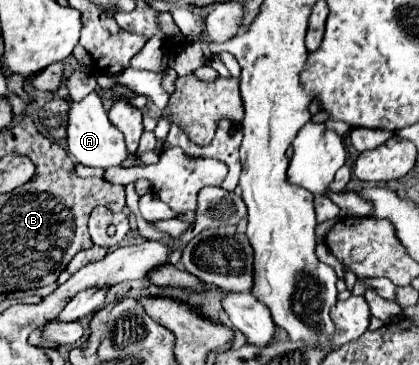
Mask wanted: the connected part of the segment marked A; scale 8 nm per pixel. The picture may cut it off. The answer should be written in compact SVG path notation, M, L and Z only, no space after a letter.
M90 92L80 102L74 102L72 98L66 98L68 102L68 126L66 126L66 140L68 140L68 152L84 166L94 168L110 168L122 164L130 152L126 150L124 136L114 128L114 124L108 120L108 114L102 106L102 100L96 92Z

